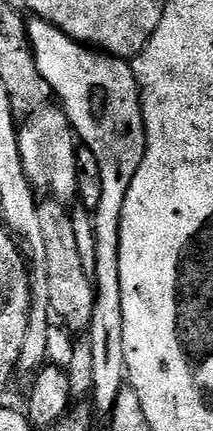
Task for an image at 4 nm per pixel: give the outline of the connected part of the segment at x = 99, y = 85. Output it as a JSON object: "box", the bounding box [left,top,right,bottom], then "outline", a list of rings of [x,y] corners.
{"box":[27,17,148,415],"outline":[[[33,17],[27,23],[29,40],[32,43],[33,56],[38,70],[45,78],[53,95],[58,99],[64,114],[78,132],[81,143],[88,145],[90,153],[96,157],[96,166],[100,169],[100,199],[94,207],[93,228],[97,237],[97,274],[95,278],[96,303],[94,304],[93,320],[86,331],[86,339],[90,342],[94,354],[94,382],[91,401],[97,415],[111,415],[118,392],[126,389],[128,369],[126,368],[126,348],[122,348],[122,276],[120,275],[120,225],[122,224],[122,208],[126,204],[126,196],[130,192],[130,184],[134,184],[134,176],[142,164],[148,151],[148,134],[144,131],[144,113],[140,107],[140,85],[136,82],[136,71],[125,59],[103,52],[97,52],[82,42],[75,42],[66,36],[54,24],[45,18]]]}

